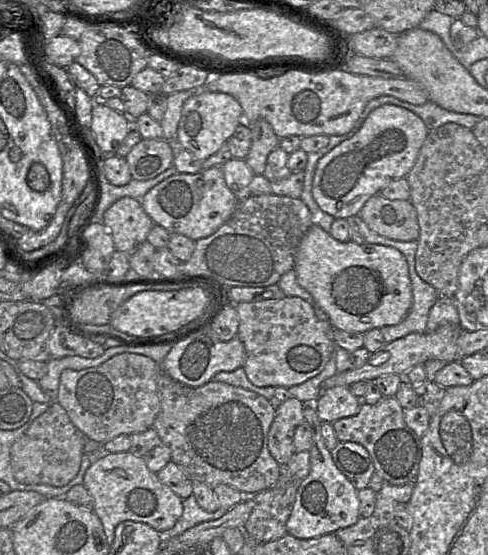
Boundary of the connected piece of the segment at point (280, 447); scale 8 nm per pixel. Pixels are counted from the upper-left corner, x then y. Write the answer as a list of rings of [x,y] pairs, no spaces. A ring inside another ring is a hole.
[[[292,397],[276,408],[268,432],[268,449],[280,466],[286,465],[295,453],[293,437],[296,427],[305,421],[303,409],[304,403]]]

